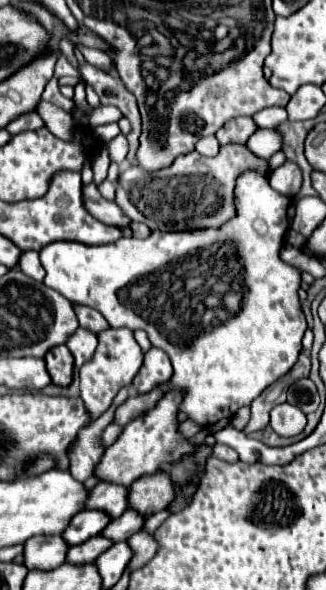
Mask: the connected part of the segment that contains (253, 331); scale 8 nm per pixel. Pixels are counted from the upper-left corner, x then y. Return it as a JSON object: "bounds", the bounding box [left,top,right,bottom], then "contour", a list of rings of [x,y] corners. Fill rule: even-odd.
{"bounds":[40,171,306,427],"contour":[[[254,171],[238,179],[238,215],[220,231],[152,231],[146,239],[122,237],[110,245],[84,245],[58,241],[40,251],[42,267],[46,269],[44,285],[64,295],[72,305],[86,305],[100,311],[110,327],[144,329],[152,347],[162,349],[174,367],[174,373],[166,385],[158,385],[138,397],[128,397],[114,415],[118,425],[144,415],[172,389],[182,393],[180,411],[188,415],[200,427],[212,425],[222,417],[232,417],[242,405],[250,405],[268,385],[286,375],[298,361],[302,351],[302,335],[306,331],[306,319],[298,303],[300,271],[282,263],[278,251],[282,249],[284,235],[290,227],[292,215],[288,213],[288,197],[280,195],[268,185],[268,179],[254,175]],[[260,219],[268,231],[258,233],[252,223]],[[218,245],[226,257],[216,259],[212,265],[212,247]]]}

